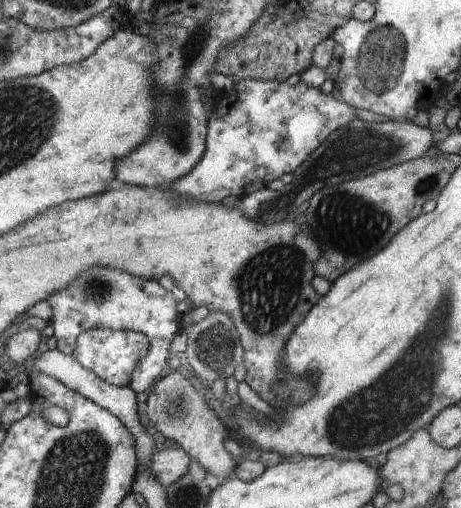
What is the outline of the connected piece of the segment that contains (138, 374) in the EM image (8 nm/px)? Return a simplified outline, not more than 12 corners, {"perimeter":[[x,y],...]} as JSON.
{"perimeter":[[92,266],[50,294],[57,349],[103,328],[144,334],[128,388],[160,379],[183,326],[155,280]]}

